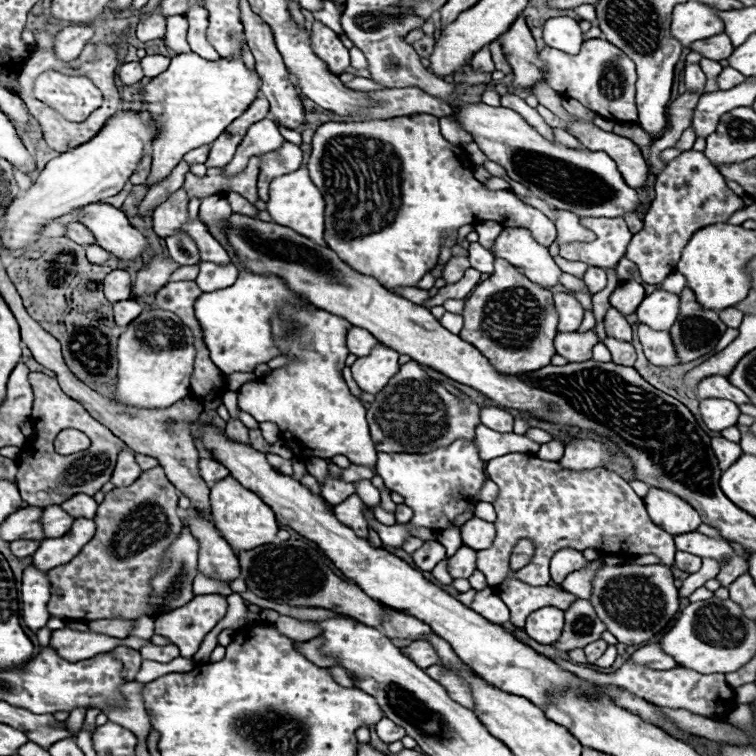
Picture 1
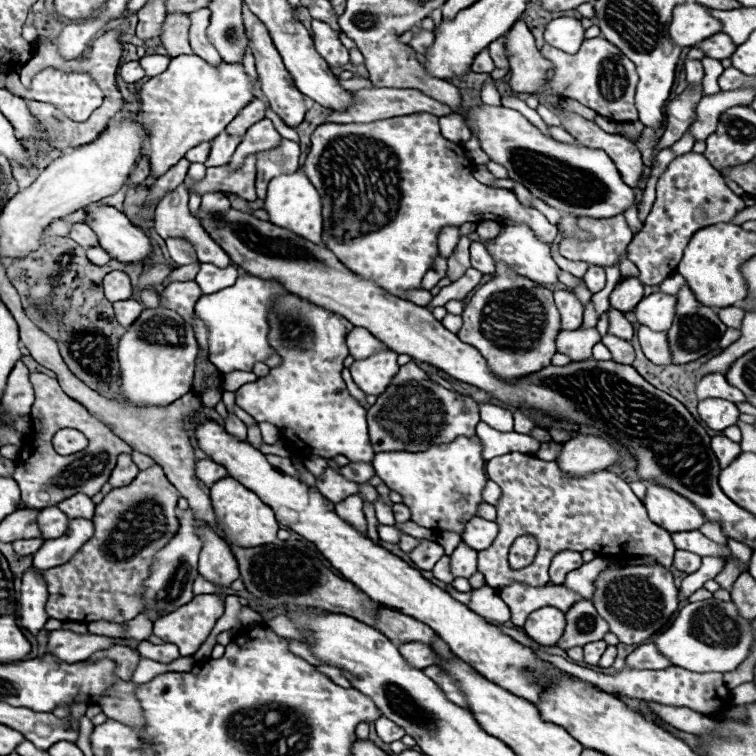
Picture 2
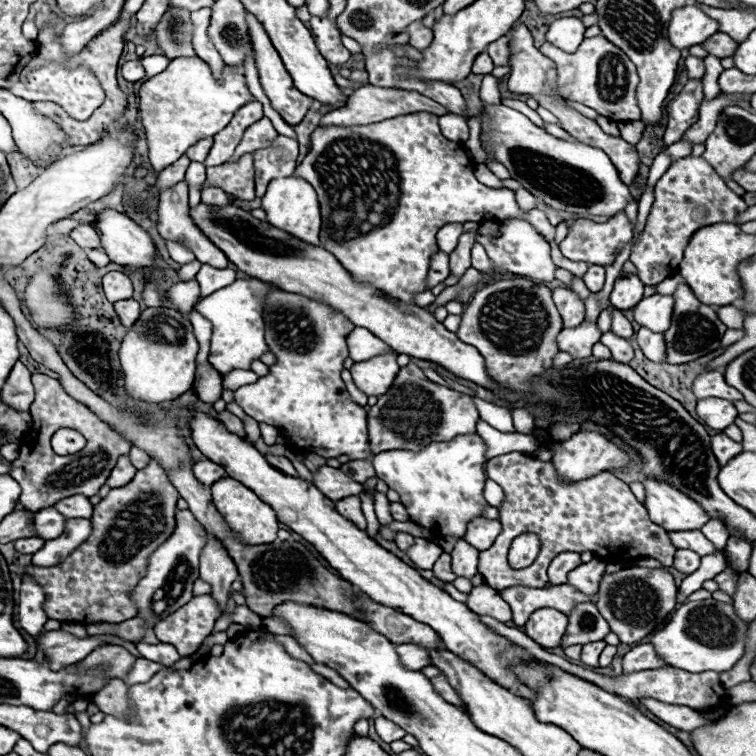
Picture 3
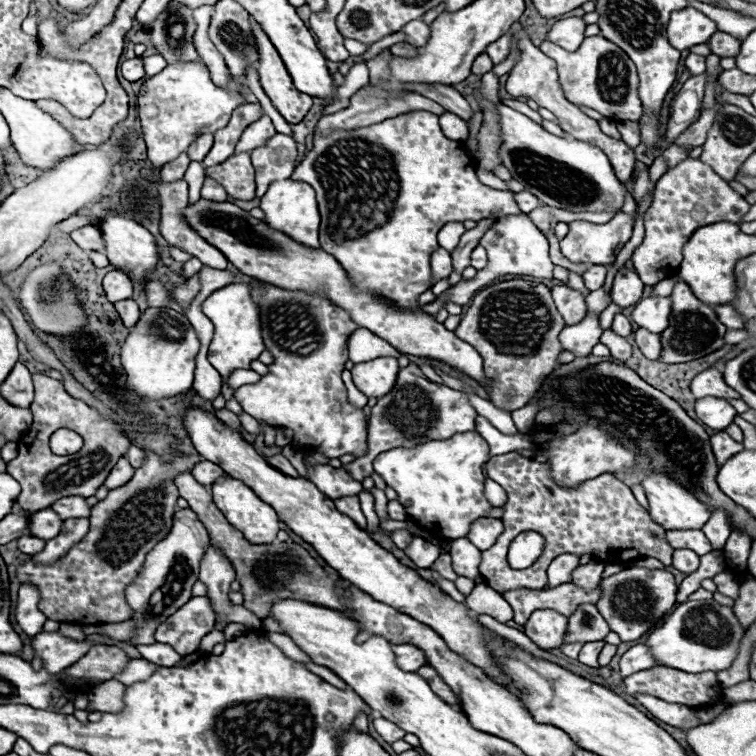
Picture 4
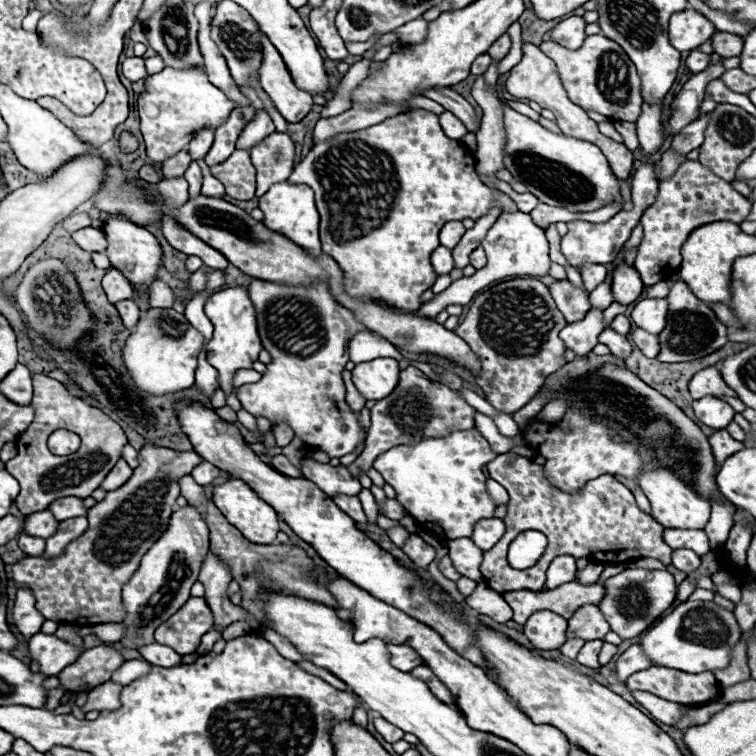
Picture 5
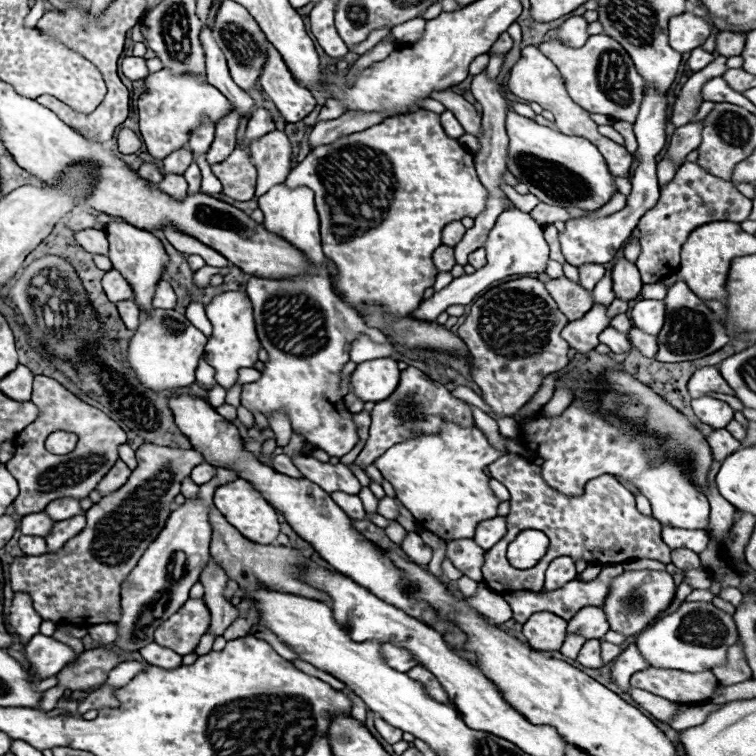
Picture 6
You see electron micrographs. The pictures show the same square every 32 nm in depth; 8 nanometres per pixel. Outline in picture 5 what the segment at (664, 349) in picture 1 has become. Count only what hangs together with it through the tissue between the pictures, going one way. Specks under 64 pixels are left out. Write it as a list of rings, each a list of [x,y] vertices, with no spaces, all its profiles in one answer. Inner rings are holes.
[[[632,330],[632,340],[634,344],[642,350],[642,354],[646,358],[656,358],[658,352],[660,352],[660,342],[658,342],[658,336],[656,334],[648,334],[646,330]]]

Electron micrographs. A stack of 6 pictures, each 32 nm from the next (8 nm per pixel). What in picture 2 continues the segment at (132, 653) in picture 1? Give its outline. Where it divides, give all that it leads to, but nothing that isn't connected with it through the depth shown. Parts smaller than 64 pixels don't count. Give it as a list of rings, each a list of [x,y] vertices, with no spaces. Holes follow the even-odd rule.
[[[112,646],[112,648],[104,650],[104,652],[94,654],[90,660],[98,660],[98,658],[112,658],[118,664],[116,674],[122,680],[130,680],[132,674],[134,674],[134,670],[136,670],[136,666],[138,666],[138,662],[140,662],[138,652],[130,650],[128,646]]]

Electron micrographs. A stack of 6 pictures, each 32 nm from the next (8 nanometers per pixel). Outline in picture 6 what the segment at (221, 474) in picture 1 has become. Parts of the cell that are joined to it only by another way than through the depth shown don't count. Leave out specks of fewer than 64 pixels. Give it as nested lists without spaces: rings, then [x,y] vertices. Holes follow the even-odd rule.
[[[202,462],[200,466],[196,466],[196,468],[192,470],[192,480],[194,480],[196,484],[210,482],[214,476],[216,476],[216,468],[214,468],[212,464],[208,464],[208,462]]]

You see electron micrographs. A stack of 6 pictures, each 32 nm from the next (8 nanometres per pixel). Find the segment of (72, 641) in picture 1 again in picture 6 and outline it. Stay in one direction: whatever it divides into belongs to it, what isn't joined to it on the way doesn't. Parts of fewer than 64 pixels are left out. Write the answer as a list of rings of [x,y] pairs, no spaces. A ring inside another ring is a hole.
[[[36,634],[26,644],[26,660],[34,668],[34,674],[40,678],[56,676],[74,658],[74,650],[68,644],[54,640],[52,636]]]

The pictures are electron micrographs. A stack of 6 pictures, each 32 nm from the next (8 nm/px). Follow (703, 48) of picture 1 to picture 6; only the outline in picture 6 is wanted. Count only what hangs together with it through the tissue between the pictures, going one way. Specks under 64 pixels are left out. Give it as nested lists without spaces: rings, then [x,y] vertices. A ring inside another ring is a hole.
[[[718,32],[716,34],[716,52],[720,56],[740,56],[746,44],[744,34],[734,34],[734,32]]]

